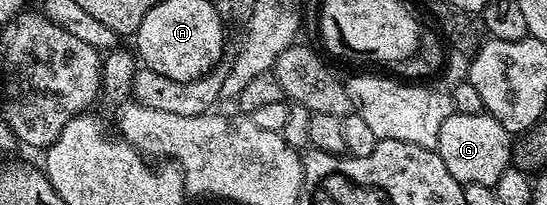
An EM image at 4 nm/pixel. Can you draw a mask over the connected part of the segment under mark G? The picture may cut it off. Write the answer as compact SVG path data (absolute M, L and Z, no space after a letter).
M486 112L477 116L450 114L441 124L437 153L445 160L445 168L449 168L449 176L453 176L464 187L487 186L493 188L497 180L501 180L501 172L505 172L513 162L512 135L507 133L491 114Z

